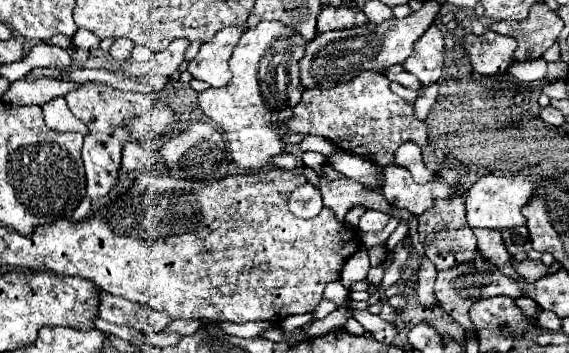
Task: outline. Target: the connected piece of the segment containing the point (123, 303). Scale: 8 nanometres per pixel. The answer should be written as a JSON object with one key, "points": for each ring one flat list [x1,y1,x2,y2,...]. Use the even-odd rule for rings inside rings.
{"points":[[107,292,99,294,97,316,111,324,129,326,145,334,157,334,171,322,169,316,165,316,163,312,153,312,153,308,145,308,143,304,137,304,127,298,107,294]]}

